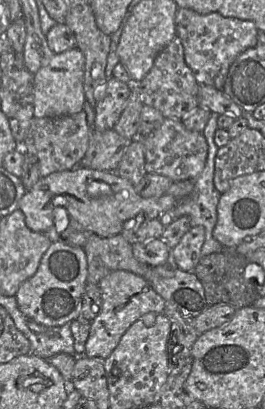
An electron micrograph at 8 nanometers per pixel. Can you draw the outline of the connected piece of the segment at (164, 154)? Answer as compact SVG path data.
M165 118L159 128L141 137L145 147L145 168L147 173L160 174L172 181L194 179L204 169L208 144L202 132L188 130L181 119Z

